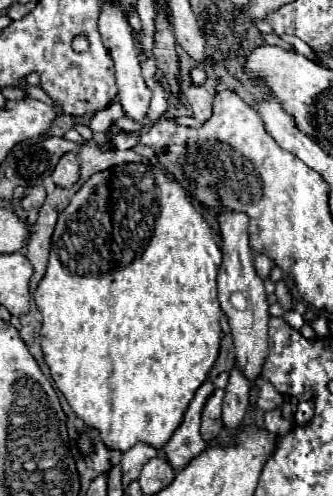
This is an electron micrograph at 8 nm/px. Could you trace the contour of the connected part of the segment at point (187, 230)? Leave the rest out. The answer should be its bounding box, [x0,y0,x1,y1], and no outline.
[34,163,222,451]

